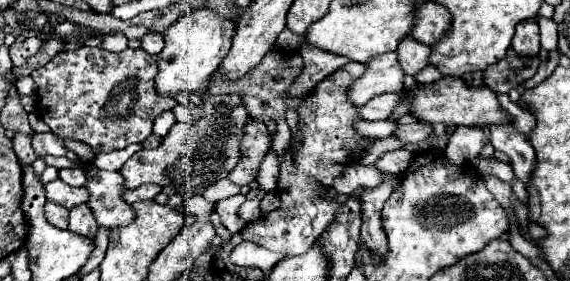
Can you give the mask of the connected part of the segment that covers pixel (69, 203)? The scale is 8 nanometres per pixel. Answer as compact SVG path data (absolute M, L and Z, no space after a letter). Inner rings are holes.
M59 178L45 184L45 192L47 192L47 200L61 204L65 208L73 208L73 206L89 200L89 192L85 188L73 188L73 186L61 182Z

